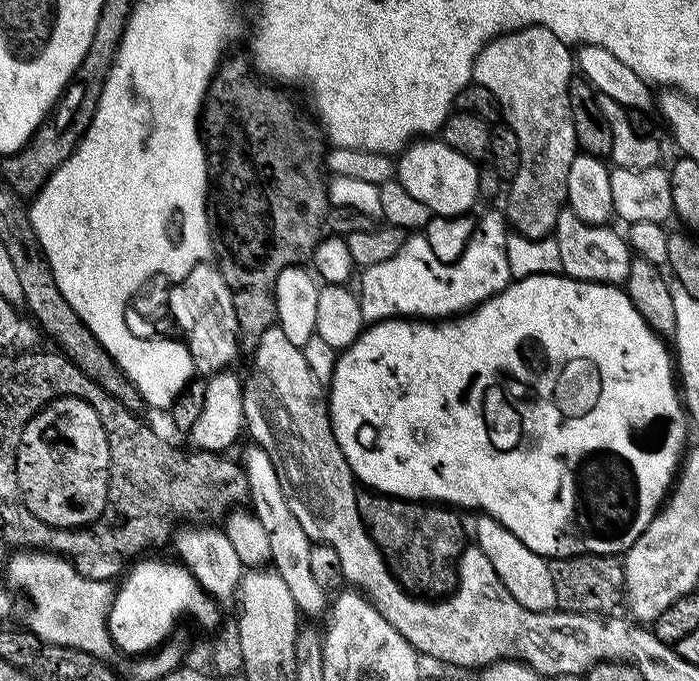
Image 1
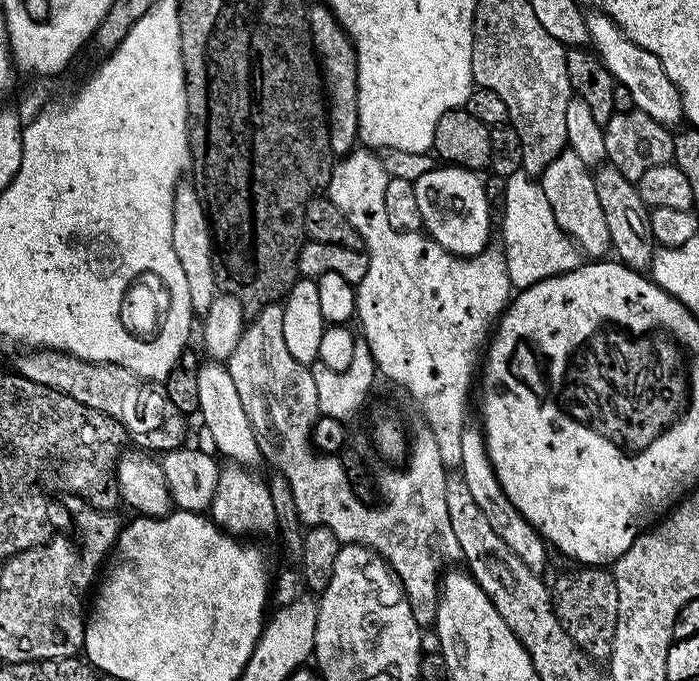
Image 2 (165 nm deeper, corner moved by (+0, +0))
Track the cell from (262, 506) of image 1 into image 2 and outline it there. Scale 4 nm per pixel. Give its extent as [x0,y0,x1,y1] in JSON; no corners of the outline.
[198,363,261,466]

